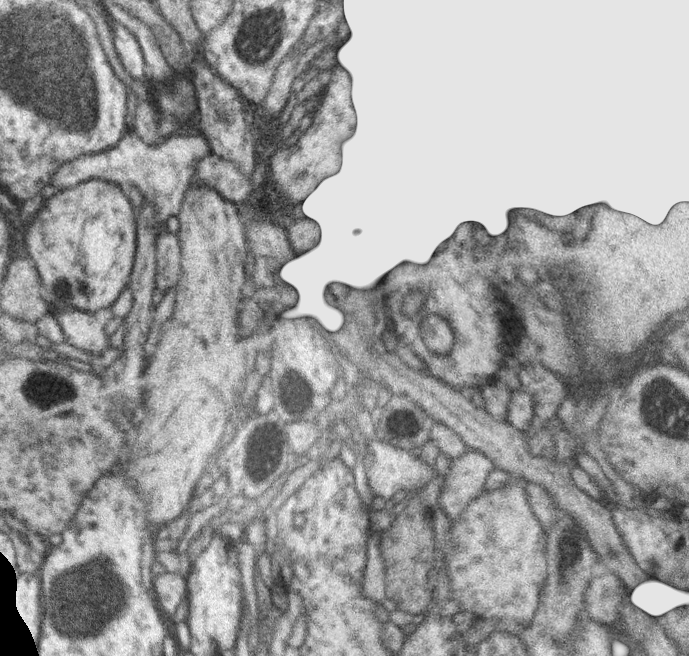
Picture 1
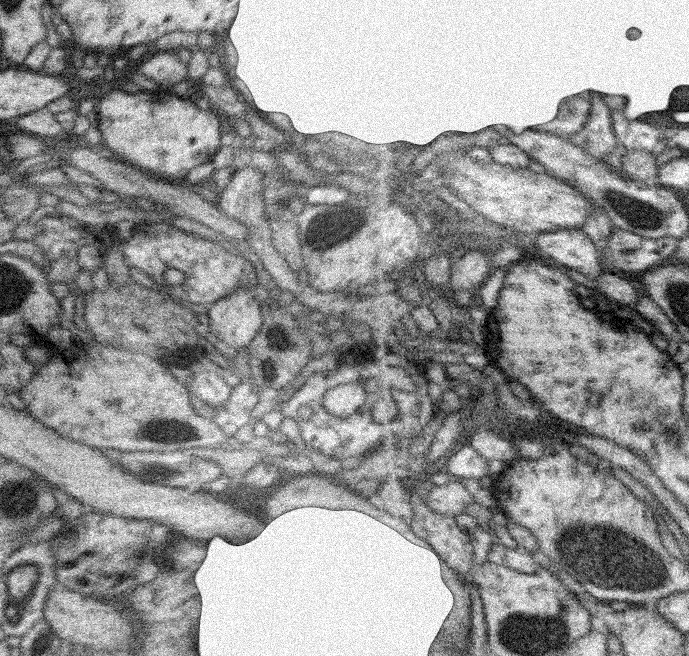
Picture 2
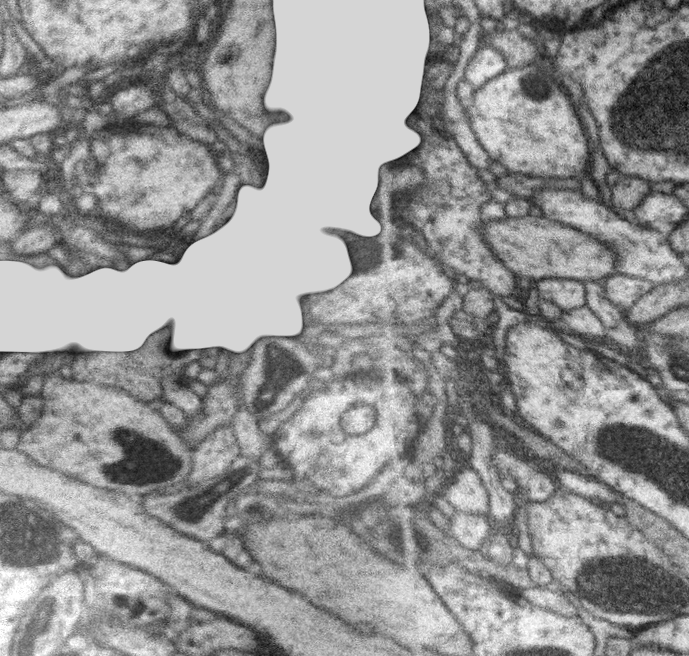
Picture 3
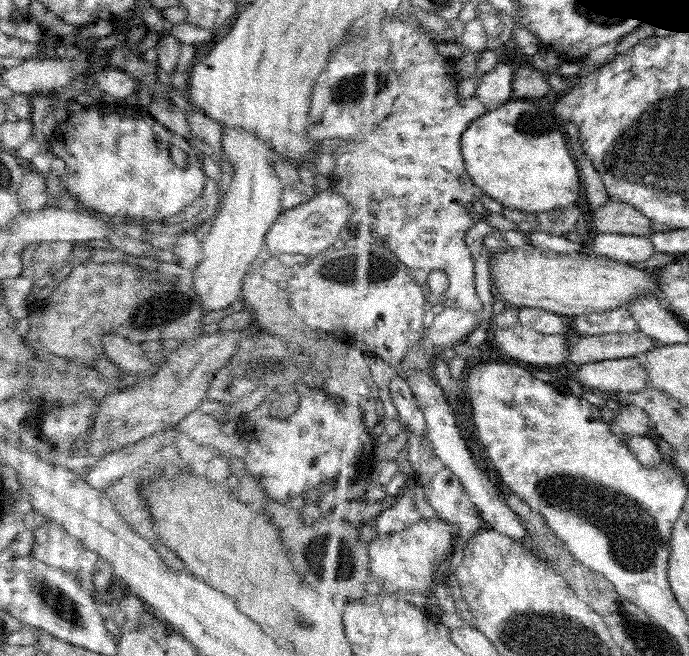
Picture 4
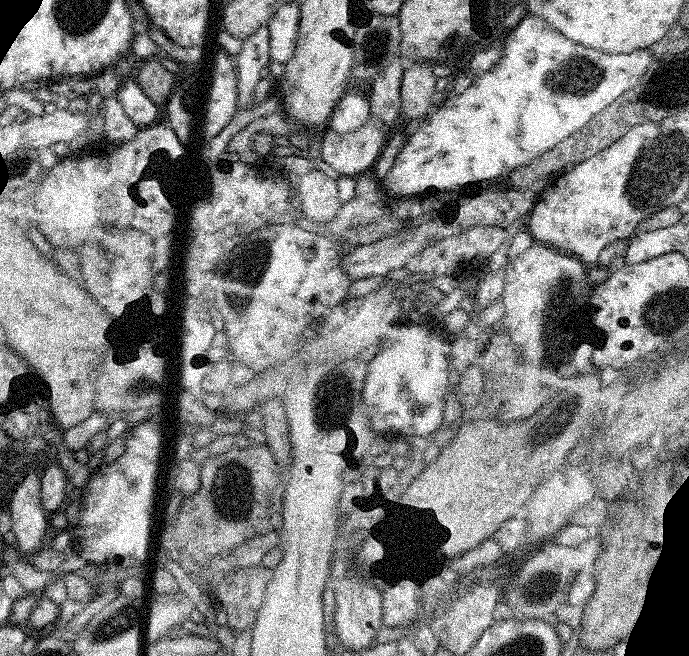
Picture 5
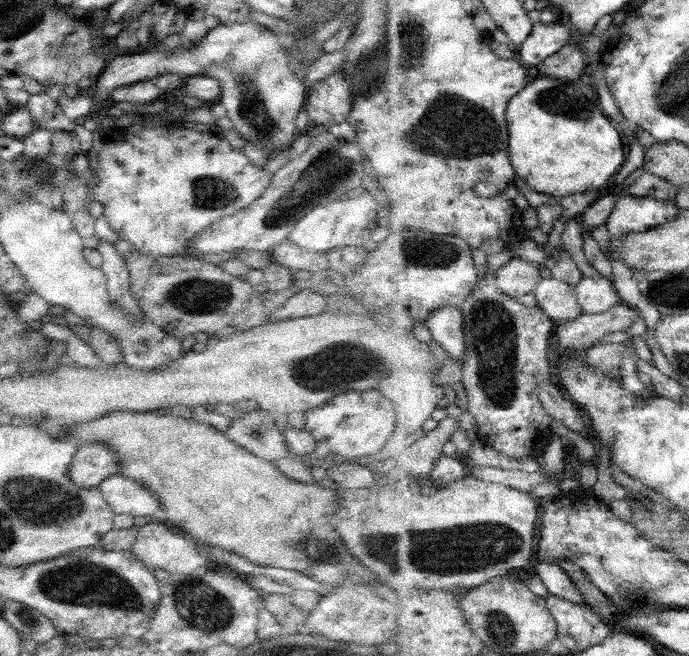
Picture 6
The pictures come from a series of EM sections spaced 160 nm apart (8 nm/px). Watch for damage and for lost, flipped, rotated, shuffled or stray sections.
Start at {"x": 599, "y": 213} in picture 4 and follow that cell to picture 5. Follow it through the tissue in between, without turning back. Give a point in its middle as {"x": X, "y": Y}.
{"x": 254, "y": 7}

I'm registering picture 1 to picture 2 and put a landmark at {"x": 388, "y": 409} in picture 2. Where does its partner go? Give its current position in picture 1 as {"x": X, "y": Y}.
{"x": 431, "y": 271}

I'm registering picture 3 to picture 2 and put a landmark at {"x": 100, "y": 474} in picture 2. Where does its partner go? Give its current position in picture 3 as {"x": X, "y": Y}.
{"x": 101, "y": 515}

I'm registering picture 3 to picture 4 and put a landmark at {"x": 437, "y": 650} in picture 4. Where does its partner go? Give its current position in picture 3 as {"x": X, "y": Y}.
{"x": 530, "y": 614}

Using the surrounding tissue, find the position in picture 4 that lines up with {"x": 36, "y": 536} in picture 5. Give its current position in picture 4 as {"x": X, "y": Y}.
{"x": 60, "y": 76}

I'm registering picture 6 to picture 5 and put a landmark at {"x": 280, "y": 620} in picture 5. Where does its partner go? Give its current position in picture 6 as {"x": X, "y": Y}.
{"x": 93, "y": 382}

